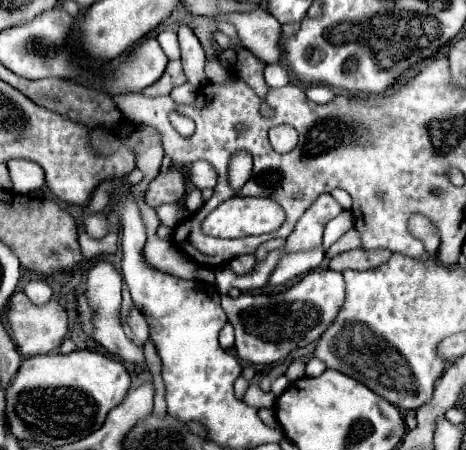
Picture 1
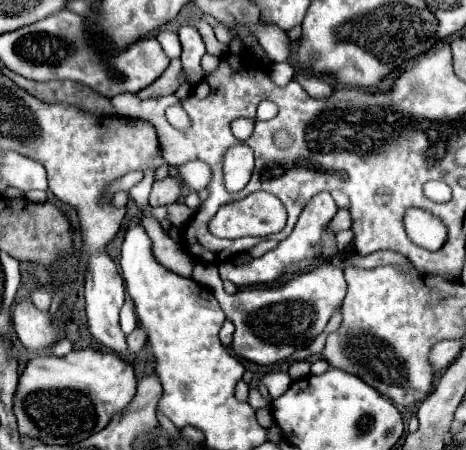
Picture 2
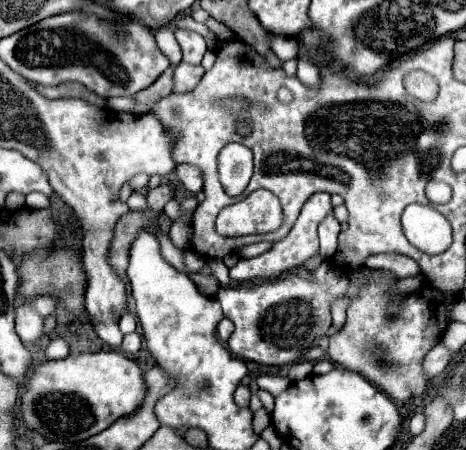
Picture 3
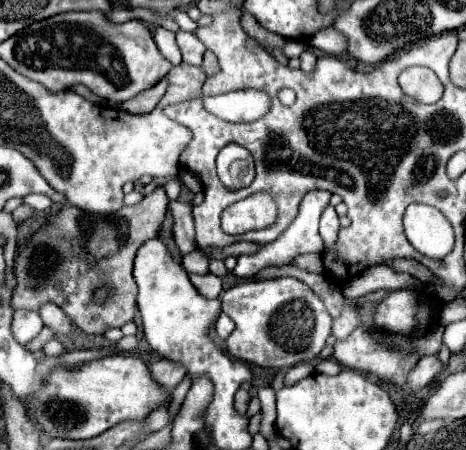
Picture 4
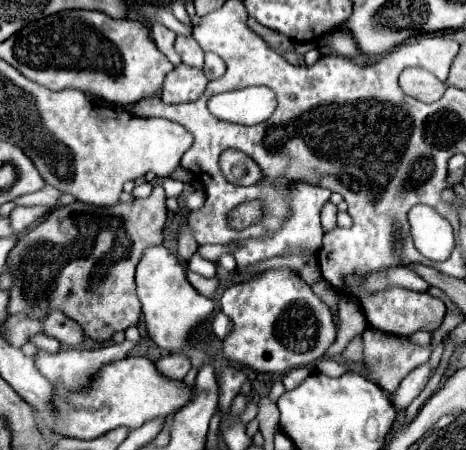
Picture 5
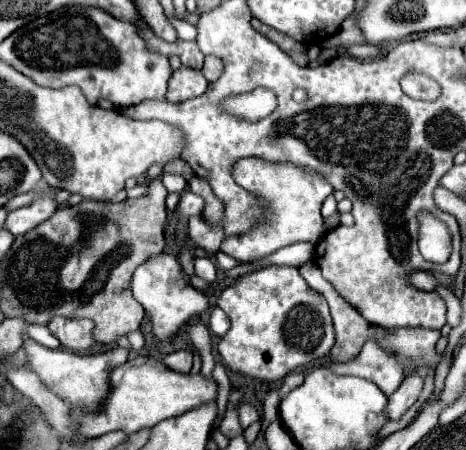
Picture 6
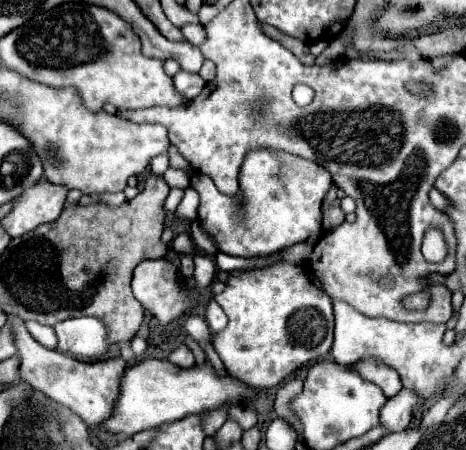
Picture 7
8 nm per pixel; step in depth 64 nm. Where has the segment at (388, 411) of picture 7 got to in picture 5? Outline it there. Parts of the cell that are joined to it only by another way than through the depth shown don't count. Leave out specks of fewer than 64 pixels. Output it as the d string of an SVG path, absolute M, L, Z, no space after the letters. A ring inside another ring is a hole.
M422 364L420 368L412 370L412 372L400 382L398 390L396 390L394 396L392 396L392 406L394 406L396 412L406 410L406 408L412 404L412 400L424 390L424 386L426 386L426 382L428 382L428 374L430 374L428 364Z

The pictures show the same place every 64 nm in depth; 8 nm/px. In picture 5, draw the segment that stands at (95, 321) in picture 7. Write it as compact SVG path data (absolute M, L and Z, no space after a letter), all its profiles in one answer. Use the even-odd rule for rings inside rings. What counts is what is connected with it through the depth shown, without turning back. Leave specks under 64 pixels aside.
M50 312L44 320L44 332L66 346L80 346L86 338L84 328L76 324L72 318L64 316L62 312Z

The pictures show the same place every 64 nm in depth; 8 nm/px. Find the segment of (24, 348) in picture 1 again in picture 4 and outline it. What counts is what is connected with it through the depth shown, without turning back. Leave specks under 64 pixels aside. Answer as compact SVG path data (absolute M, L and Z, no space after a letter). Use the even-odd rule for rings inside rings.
M16 310L12 318L12 334L16 336L16 342L28 344L32 338L36 338L42 330L42 320L36 312L26 312L26 310Z

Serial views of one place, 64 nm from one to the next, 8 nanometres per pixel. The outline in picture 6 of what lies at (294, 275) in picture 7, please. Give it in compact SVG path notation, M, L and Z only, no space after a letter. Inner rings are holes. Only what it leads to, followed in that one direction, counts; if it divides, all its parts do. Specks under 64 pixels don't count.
M268 266L240 276L218 296L216 304L230 318L230 330L218 340L218 354L226 368L260 382L278 382L292 370L326 356L334 346L328 302L306 284L294 266Z

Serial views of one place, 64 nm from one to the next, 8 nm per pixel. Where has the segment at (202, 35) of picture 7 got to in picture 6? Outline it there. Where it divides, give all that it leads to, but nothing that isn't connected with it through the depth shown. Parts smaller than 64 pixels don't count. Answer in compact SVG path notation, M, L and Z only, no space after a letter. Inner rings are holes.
M170 20L170 24L176 28L178 32L178 38L180 40L196 40L196 26L194 24L188 24L184 20Z

